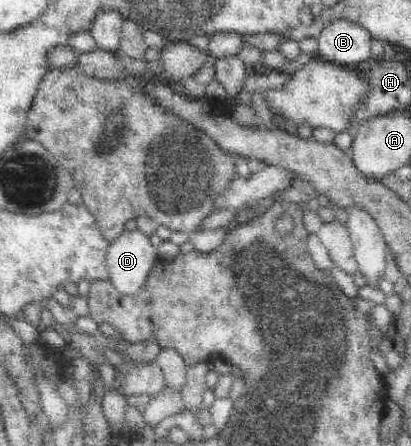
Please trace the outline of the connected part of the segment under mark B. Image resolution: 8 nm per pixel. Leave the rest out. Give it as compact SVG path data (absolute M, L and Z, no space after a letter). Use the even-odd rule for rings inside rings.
M336 18L318 35L317 53L324 60L352 65L370 60L371 35L360 24L346 18Z

